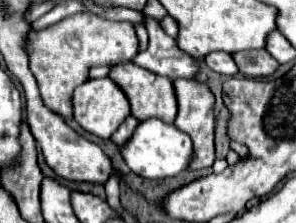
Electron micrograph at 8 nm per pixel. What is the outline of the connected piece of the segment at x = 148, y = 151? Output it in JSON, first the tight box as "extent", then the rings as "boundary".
{"extent":[119,118,193,180],"boundary":[[[151,118],[151,120],[139,122],[139,126],[131,134],[131,138],[119,148],[119,152],[133,174],[139,174],[141,178],[157,180],[157,178],[175,176],[187,170],[189,156],[193,150],[189,144],[189,136],[185,132],[177,130],[173,124],[161,122],[159,118]]]}

